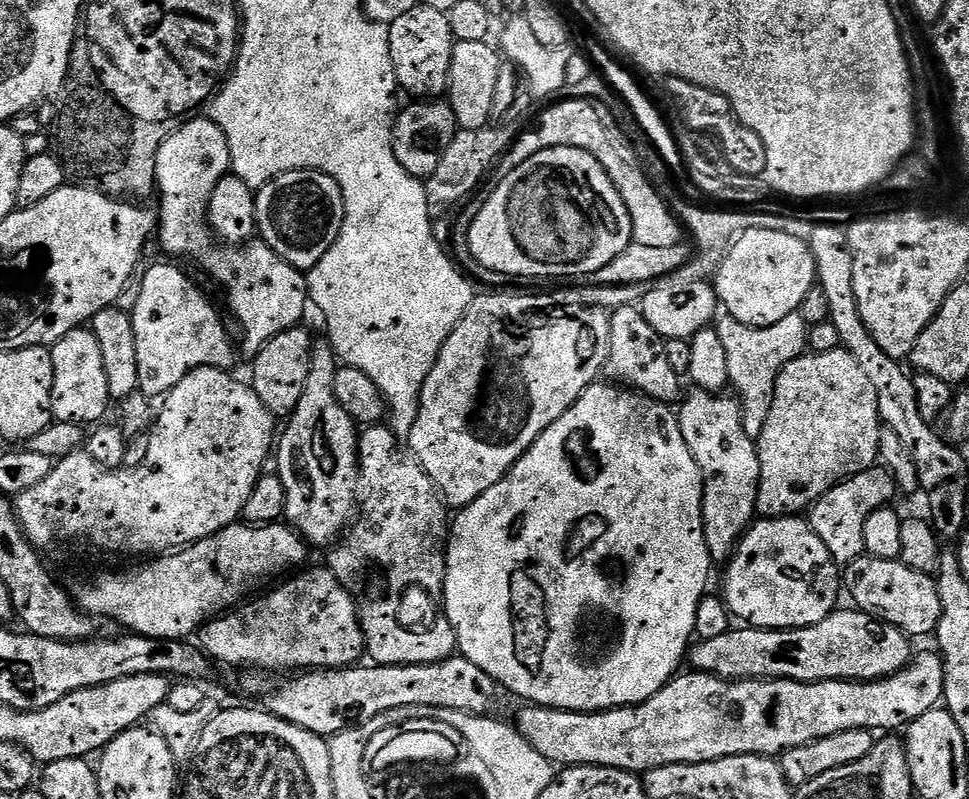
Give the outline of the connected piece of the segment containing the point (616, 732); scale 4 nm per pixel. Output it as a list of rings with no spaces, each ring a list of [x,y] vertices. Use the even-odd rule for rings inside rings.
[[[935,651],[913,655],[901,672],[880,681],[831,680],[799,684],[793,680],[730,681],[711,674],[684,675],[677,675],[657,696],[634,708],[614,708],[610,712],[562,712],[557,708],[525,707],[518,731],[553,766],[589,764],[645,774],[658,766],[710,762],[727,756],[776,758],[792,748],[850,730],[904,730],[914,718],[922,718],[922,714],[937,707],[944,698],[944,664]]]

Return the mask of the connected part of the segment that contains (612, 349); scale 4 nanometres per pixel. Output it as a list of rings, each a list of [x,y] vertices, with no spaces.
[[[639,307],[620,308],[616,313],[611,313],[608,329],[610,330],[610,342],[608,343],[607,375],[612,375],[613,381],[621,380],[621,382],[616,382],[635,390],[639,395],[649,396],[657,404],[675,405],[682,396],[681,377],[676,376],[674,370],[670,370],[670,362],[666,358],[664,349],[665,341],[646,322]]]

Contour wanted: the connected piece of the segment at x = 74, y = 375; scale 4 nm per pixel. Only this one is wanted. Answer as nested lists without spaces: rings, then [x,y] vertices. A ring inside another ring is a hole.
[[[81,326],[52,345],[50,351],[54,366],[53,421],[77,426],[99,425],[110,405],[110,386],[106,386],[106,370],[102,370],[102,350],[98,347],[98,340],[92,331]]]

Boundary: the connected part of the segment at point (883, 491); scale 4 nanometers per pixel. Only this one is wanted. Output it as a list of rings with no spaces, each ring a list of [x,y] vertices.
[[[869,470],[842,481],[812,505],[810,509],[812,529],[816,531],[818,538],[822,538],[826,550],[830,550],[837,564],[847,566],[865,555],[862,530],[866,527],[866,520],[880,508],[893,503],[892,492],[894,493],[894,485],[892,477],[887,472]]]

